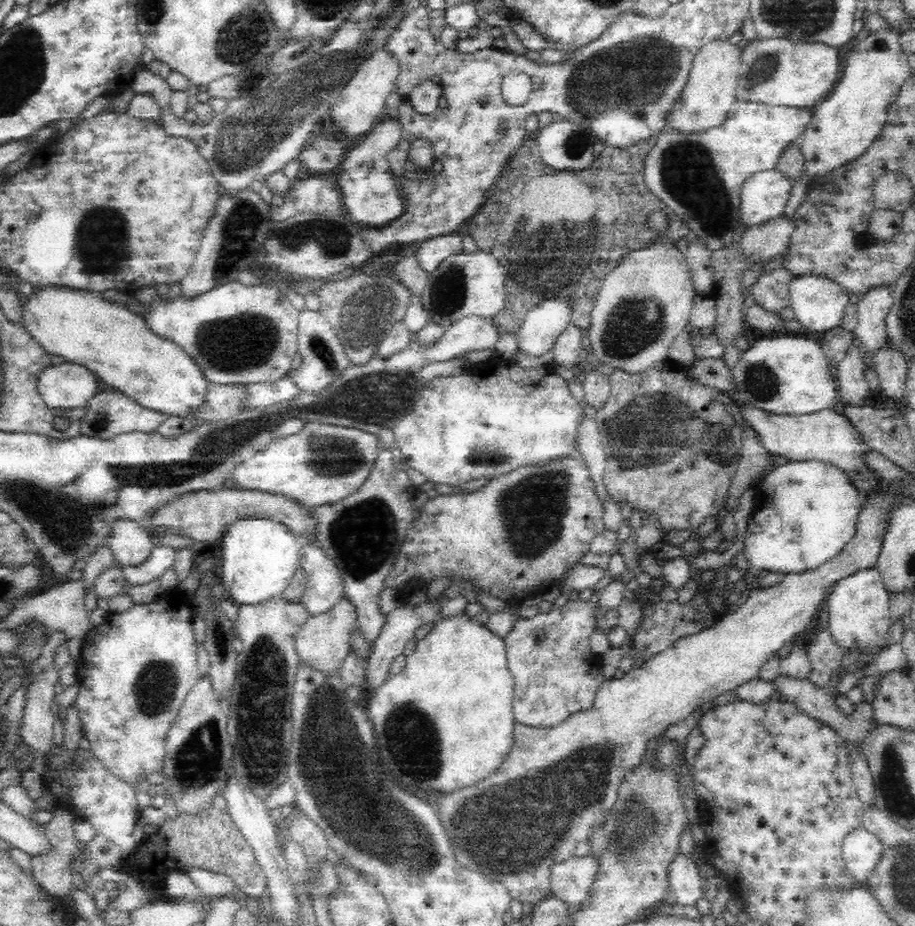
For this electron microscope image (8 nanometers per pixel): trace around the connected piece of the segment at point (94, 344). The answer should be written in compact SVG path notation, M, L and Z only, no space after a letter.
M40 284L34 285L32 292L30 294L24 294L20 298L21 292L18 292L19 296L19 316L16 317L16 323L20 325L22 330L26 331L26 334L30 335L30 338L34 339L34 342L39 345L48 355L56 355L59 357L64 357L67 361L72 363L82 364L95 370L97 375L104 380L104 385L106 387L116 389L123 394L128 395L131 399L134 399L136 402L139 402L142 406L146 408L151 408L152 410L168 413L170 415L182 416L190 412L194 407L198 406L202 402L202 398L206 394L206 388L209 385L206 380L202 379L202 373L196 365L183 351L182 348L179 348L176 344L172 344L170 341L164 339L157 332L154 332L154 329L150 327L150 322L148 322L146 317L141 316L140 314L134 314L132 310L128 310L124 305L116 304L116 302L110 302L104 300L101 294L98 294L94 291L86 291L85 289L78 290L71 287L62 287L58 284Z

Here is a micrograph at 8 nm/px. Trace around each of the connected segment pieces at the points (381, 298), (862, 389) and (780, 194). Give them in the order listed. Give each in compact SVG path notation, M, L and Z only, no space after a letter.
M350 275L344 280L325 282L325 285L320 288L319 292L321 308L319 308L318 312L329 321L351 364L359 365L364 364L370 357L374 356L374 349L380 340L386 336L387 332L390 332L390 328L396 322L404 319L408 305L408 296L409 290L407 290L406 286L389 275Z
M853 348L852 352L836 366L839 402L846 409L859 411L864 406L864 402L868 402L868 396L870 396L868 380L864 376L865 365L856 356Z
M775 168L746 180L739 192L739 224L760 227L782 215L791 184Z

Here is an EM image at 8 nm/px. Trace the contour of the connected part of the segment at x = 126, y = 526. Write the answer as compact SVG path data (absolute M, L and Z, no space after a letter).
M117 522L111 531L111 545L115 548L120 566L140 568L147 565L156 544L137 522Z

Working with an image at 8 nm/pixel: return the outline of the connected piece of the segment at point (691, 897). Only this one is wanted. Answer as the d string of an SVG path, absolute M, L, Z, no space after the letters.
M680 854L672 864L669 877L671 890L675 894L678 904L684 907L696 907L699 898L704 896L703 876L690 857Z

